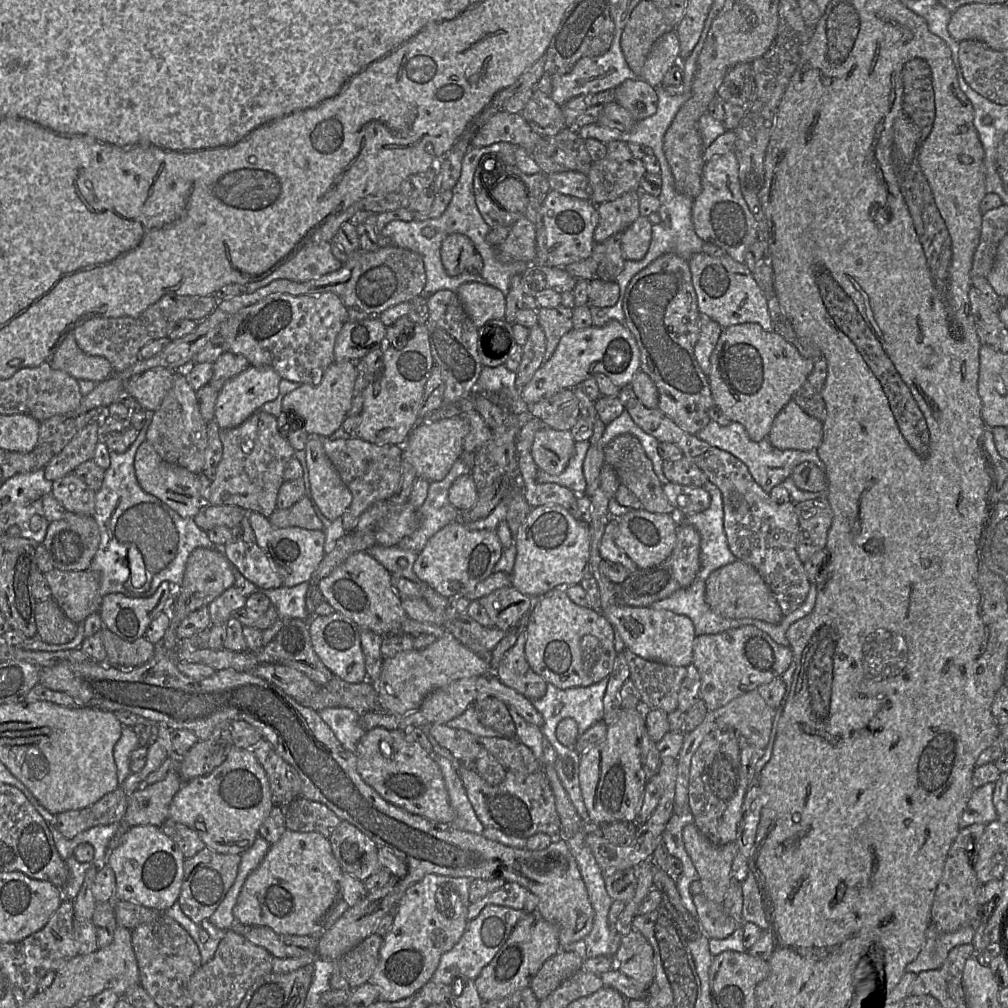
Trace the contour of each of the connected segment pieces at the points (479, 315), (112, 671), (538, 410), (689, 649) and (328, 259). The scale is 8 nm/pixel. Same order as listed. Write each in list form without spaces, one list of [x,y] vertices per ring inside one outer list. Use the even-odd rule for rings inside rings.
[[[479,282],[464,283],[458,288],[457,295],[477,328],[490,320],[505,318],[506,296],[493,286]]]
[[[197,548],[189,556],[184,578],[176,591],[169,612],[170,626],[161,641],[155,645],[153,657],[145,664],[122,669],[118,666],[106,666],[100,663],[59,664],[42,667],[39,683],[48,689],[60,691],[71,696],[80,707],[99,708],[104,711],[129,711],[149,719],[154,723],[163,723],[171,730],[190,730],[198,741],[207,740],[215,728],[226,721],[245,721],[259,730],[264,740],[271,743],[276,753],[299,774],[302,780],[301,796],[311,801],[320,802],[331,809],[341,820],[357,826],[378,847],[390,849],[406,865],[406,874],[394,878],[382,888],[368,893],[366,898],[350,907],[329,929],[325,929],[320,938],[317,953],[320,958],[337,961],[345,953],[375,933],[378,922],[387,914],[394,913],[407,889],[423,879],[427,874],[435,873],[450,877],[469,877],[473,879],[504,879],[527,888],[539,898],[537,913],[559,927],[560,949],[576,942],[590,933],[594,922],[594,909],[590,902],[585,883],[578,864],[572,855],[566,840],[554,838],[552,843],[542,850],[514,848],[483,836],[450,826],[450,823],[433,822],[420,815],[410,813],[384,800],[369,786],[357,771],[355,752],[346,750],[336,738],[332,729],[324,722],[319,712],[302,705],[274,684],[254,675],[251,671],[234,669],[217,670],[203,680],[195,680],[182,674],[178,668],[178,646],[180,641],[177,628],[193,611],[207,607],[214,599],[230,587],[234,587],[234,567],[224,555],[222,549]]]
[[[563,389],[550,397],[528,405],[529,413],[553,430],[570,430],[580,415],[573,389]]]
[[[616,603],[602,609],[601,613],[617,632],[621,649],[626,648],[641,658],[671,666],[687,667],[692,663],[696,636],[693,622],[687,616],[650,606],[634,607]]]
[[[308,242],[293,258],[284,260],[265,278],[246,284],[246,293],[252,293],[277,279],[304,282],[337,271],[343,263],[332,254],[330,242]]]

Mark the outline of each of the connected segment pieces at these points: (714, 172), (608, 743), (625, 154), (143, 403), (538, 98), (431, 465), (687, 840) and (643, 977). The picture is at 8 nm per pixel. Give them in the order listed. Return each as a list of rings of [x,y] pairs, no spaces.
[[[734,152],[705,162],[701,192],[693,200],[691,216],[695,233],[703,242],[717,245],[732,259],[743,263],[748,246],[757,241],[757,225],[741,193],[738,167]]]
[[[621,709],[606,736],[580,755],[579,783],[589,822],[594,827],[618,820],[635,822],[647,779],[641,762],[641,739],[646,731],[645,709]]]
[[[611,141],[607,145],[605,157],[599,161],[592,162],[591,168],[587,173],[591,187],[590,201],[599,205],[617,199],[623,194],[639,189],[639,183],[646,173],[643,162],[635,158],[623,141]]]
[[[164,367],[149,369],[125,381],[124,390],[134,397],[143,410],[153,413],[171,389],[176,372]]]
[[[534,90],[521,112],[533,131],[553,136],[567,128],[561,106],[542,91]]]
[[[464,416],[419,421],[402,445],[403,457],[414,467],[417,477],[429,482],[441,481],[464,452],[463,442],[468,432],[469,423]]]
[[[694,823],[683,828],[684,847],[699,875],[702,894],[716,903],[723,903],[732,884],[731,868],[739,852],[736,842],[715,845]]]
[[[629,928],[621,932],[614,955],[615,967],[630,978],[640,990],[648,991],[654,978],[654,955],[649,941],[638,931]]]

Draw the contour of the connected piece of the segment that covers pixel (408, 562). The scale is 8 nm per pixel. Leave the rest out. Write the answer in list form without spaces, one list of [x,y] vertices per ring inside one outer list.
[[[375,545],[368,550],[369,554],[381,563],[392,576],[404,577],[413,582],[420,581],[413,571],[418,553],[401,549],[398,545],[384,547]]]

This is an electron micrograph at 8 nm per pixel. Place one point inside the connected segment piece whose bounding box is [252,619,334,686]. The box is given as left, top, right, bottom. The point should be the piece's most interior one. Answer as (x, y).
(292, 647)

